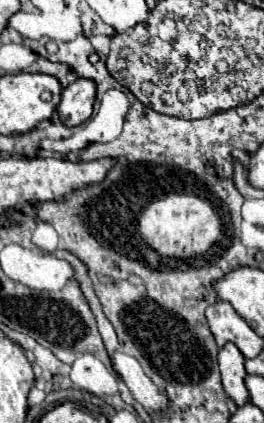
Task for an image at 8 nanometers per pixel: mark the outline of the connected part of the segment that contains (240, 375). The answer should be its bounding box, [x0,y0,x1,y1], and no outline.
[218,343,248,405]

